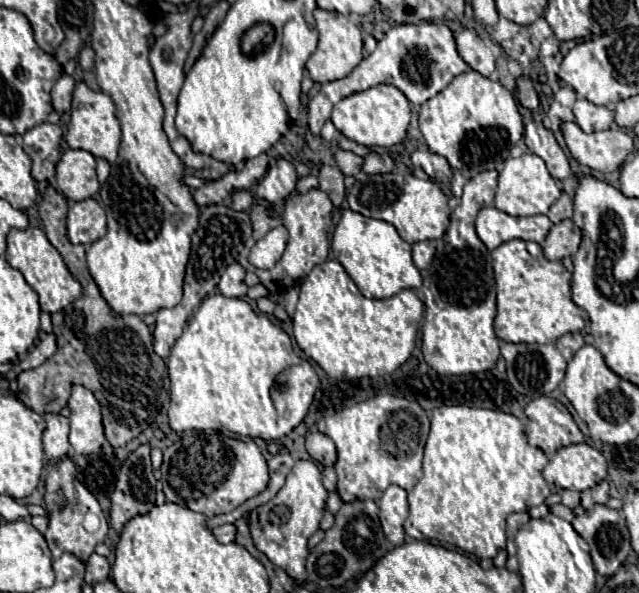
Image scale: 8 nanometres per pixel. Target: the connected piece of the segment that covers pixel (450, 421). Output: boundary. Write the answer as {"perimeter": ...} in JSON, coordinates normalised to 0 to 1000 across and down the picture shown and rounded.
{"perimeter":[[[725,681],[693,683],[678,691],[674,728],[665,749],[662,806],[640,830],[640,874],[634,897],[649,911],[674,911],[687,917],[715,921],[746,941],[775,941],[790,924],[790,877],[803,863],[822,863],[831,853],[850,850],[862,830],[847,803],[856,782],[853,766],[844,755],[825,749],[822,718],[803,698],[734,688]]]}

